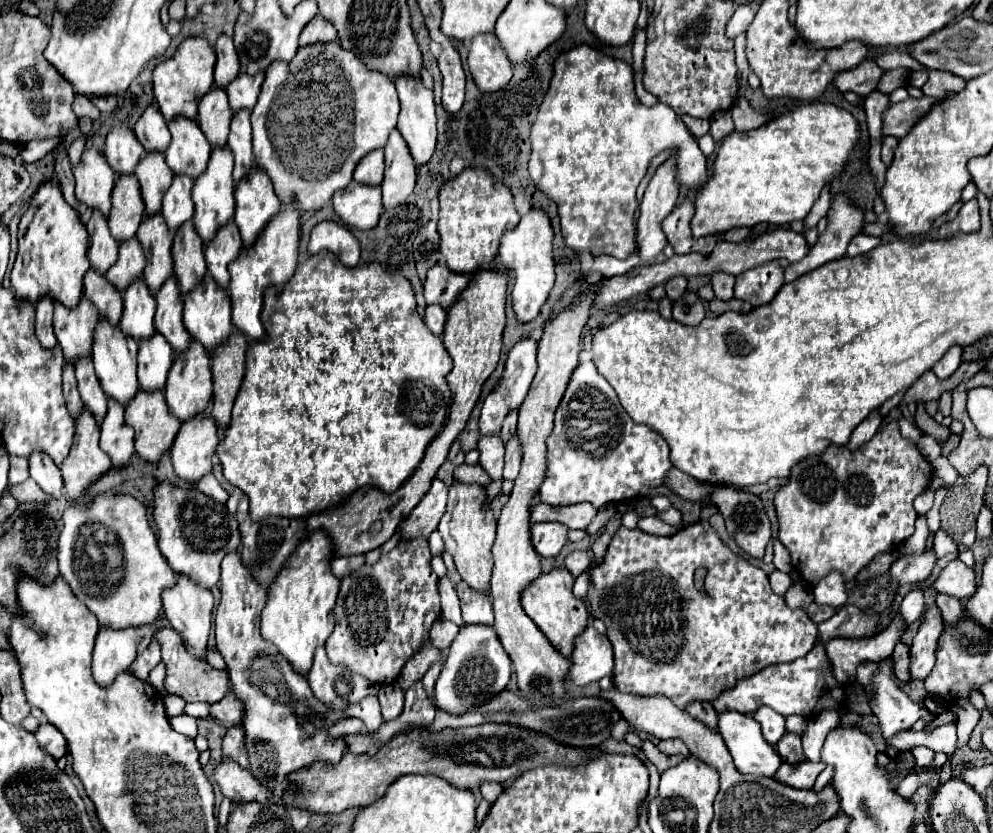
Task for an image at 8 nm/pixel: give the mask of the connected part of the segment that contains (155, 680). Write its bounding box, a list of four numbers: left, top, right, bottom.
[148,664,168,696]

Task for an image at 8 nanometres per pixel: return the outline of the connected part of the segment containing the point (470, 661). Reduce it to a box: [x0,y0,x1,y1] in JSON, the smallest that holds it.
[434,624,512,716]

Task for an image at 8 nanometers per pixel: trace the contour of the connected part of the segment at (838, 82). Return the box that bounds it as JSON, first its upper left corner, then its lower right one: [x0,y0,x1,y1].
[834,60,884,96]

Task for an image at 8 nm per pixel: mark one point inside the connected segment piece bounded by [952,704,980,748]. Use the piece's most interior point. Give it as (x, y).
(968, 716)

